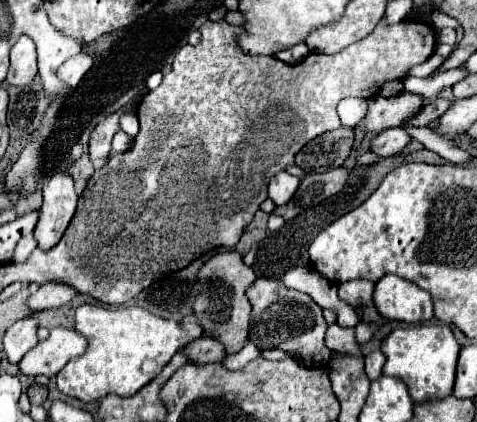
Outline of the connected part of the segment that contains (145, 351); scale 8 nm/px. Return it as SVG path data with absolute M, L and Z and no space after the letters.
M82 305L74 313L74 323L74 329L86 337L88 349L84 355L70 359L56 375L56 381L64 395L84 403L104 399L110 393L118 397L132 397L162 371L178 349L202 337L202 329L194 315L186 315L180 323L176 323L156 317L142 307L104 309L96 305Z

